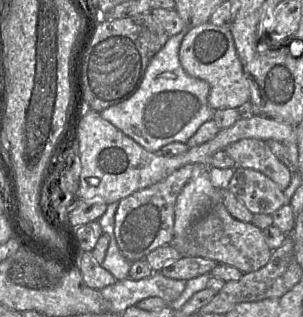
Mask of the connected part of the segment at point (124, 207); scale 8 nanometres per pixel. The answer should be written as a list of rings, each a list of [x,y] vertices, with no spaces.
[[[186,165],[166,179],[119,201],[115,212],[114,237],[119,250],[129,262],[144,259],[158,247],[171,245],[174,238],[174,209],[177,197],[184,186],[205,168],[205,165]]]

